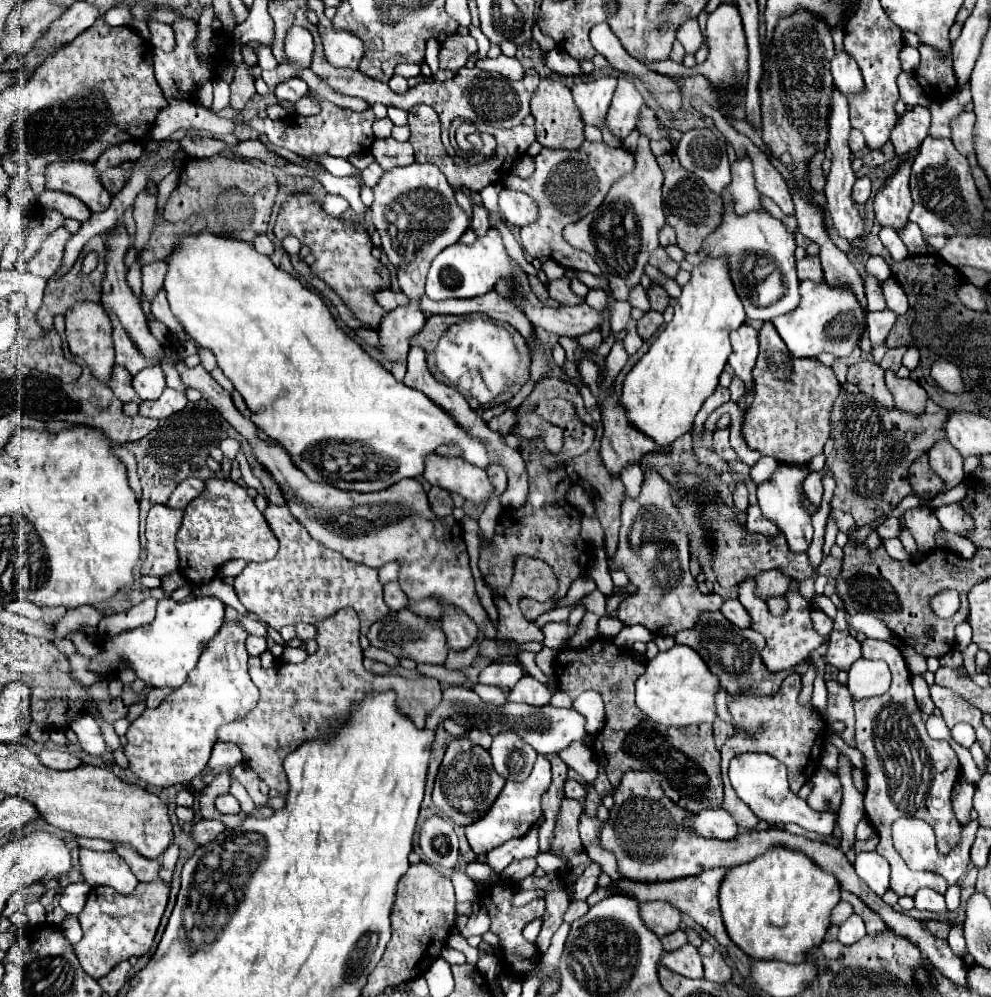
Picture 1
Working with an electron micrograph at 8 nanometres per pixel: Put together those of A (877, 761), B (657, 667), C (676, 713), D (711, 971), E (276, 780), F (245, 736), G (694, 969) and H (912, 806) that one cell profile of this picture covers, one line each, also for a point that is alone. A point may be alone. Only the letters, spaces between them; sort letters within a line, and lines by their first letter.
A H
B C
D
E F
G

